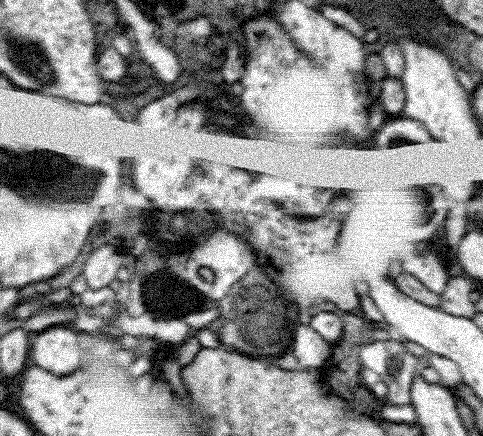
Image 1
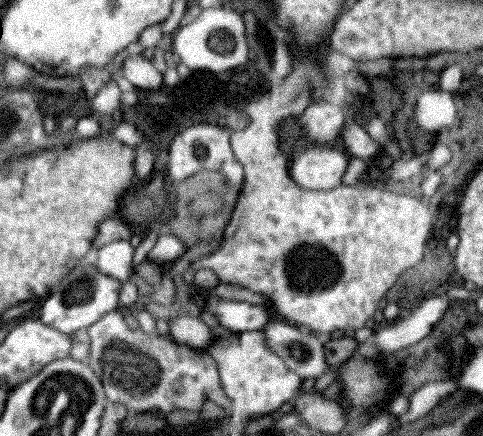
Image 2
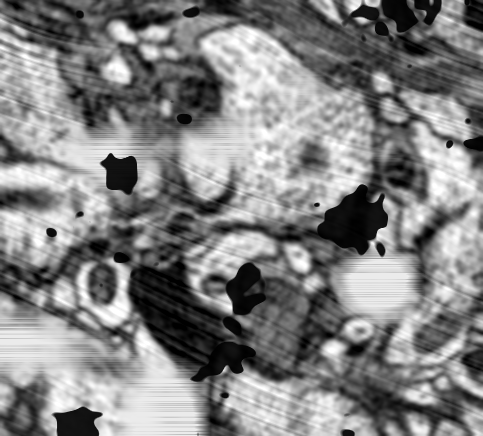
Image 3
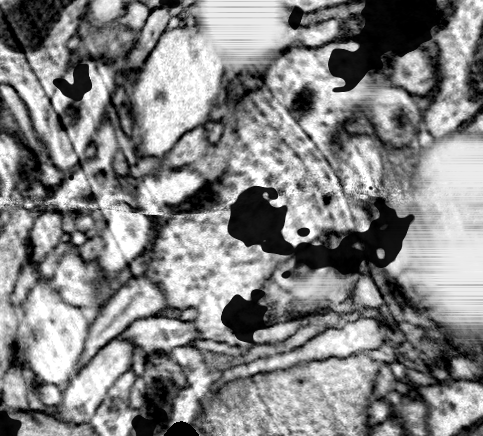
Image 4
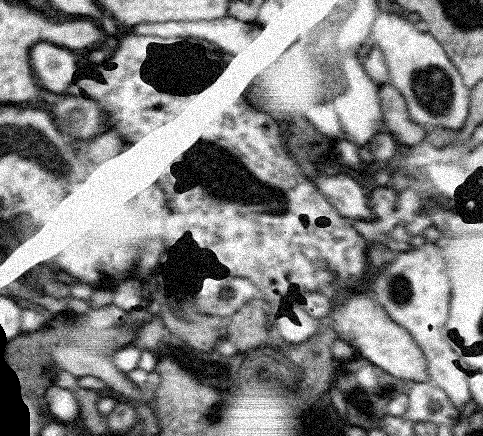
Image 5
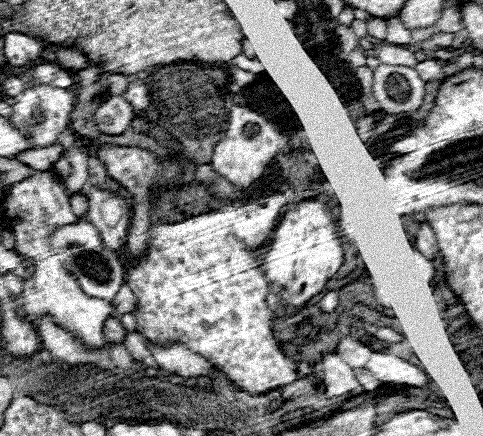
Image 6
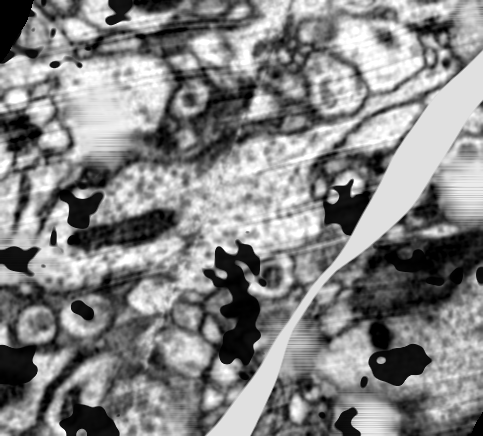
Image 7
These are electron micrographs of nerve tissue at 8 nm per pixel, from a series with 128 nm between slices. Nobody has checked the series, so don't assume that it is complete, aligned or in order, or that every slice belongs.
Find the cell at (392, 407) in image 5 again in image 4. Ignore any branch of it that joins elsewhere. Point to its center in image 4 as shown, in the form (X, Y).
(137, 394)

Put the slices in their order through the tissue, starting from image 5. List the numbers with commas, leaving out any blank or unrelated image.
5, 7, 4, 1, 6, 3, 2

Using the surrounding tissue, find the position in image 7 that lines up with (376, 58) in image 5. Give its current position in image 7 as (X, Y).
(100, 35)

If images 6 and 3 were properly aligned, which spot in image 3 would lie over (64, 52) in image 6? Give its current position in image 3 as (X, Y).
(359, 409)

